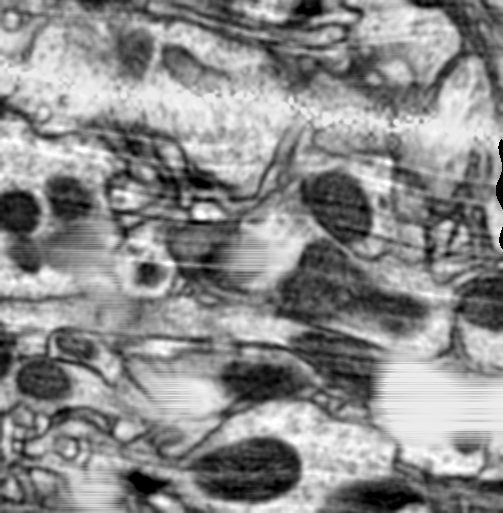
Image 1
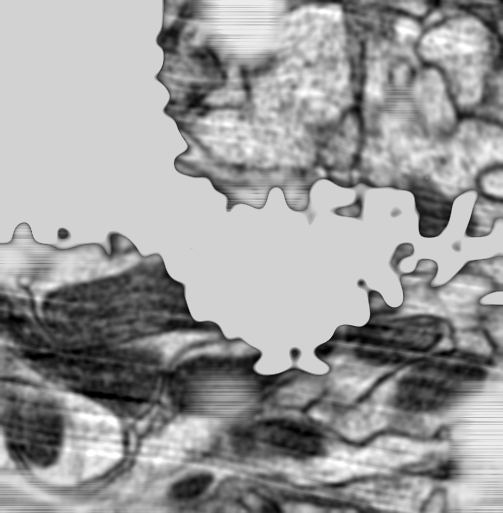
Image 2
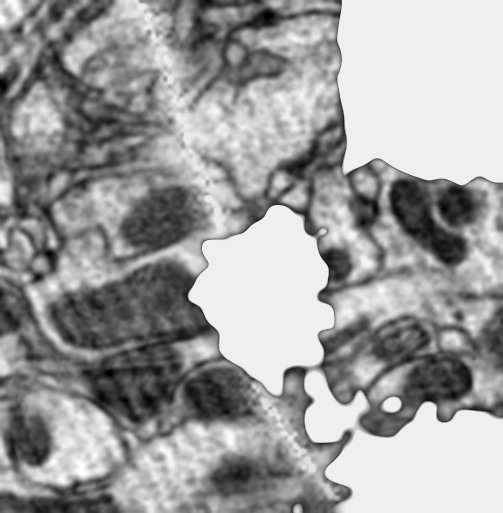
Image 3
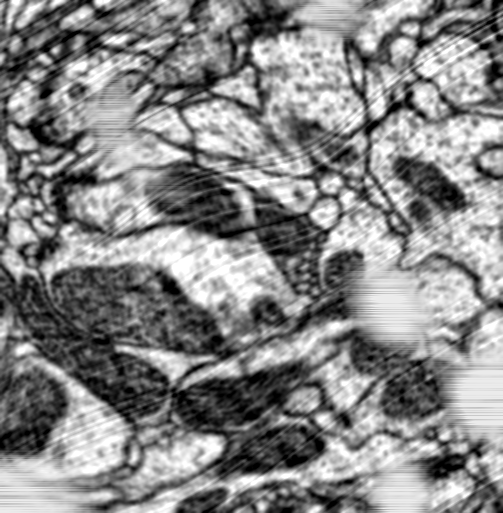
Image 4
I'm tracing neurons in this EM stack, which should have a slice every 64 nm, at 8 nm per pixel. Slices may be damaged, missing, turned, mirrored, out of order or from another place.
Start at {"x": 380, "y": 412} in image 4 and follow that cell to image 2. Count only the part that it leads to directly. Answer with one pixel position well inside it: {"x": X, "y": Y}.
{"x": 427, "y": 396}

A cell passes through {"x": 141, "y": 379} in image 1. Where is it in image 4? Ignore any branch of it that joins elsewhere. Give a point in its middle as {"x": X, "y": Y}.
{"x": 302, "y": 400}

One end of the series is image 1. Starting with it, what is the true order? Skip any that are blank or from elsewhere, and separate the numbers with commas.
1, 3, 2, 4

